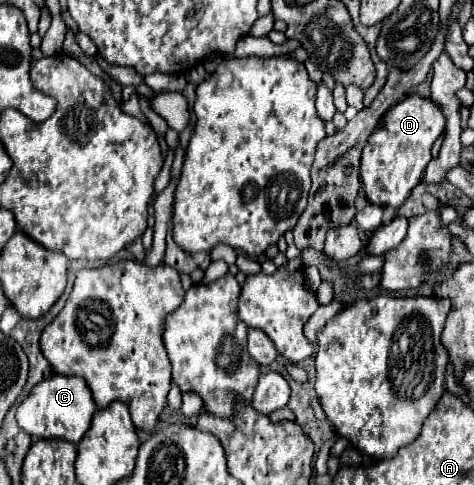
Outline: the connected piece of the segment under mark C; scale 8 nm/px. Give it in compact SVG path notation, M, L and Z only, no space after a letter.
M53 374L45 378L45 382L37 384L29 392L29 396L17 406L17 422L25 432L29 432L35 438L55 438L77 444L89 430L95 410L97 406L83 378Z

